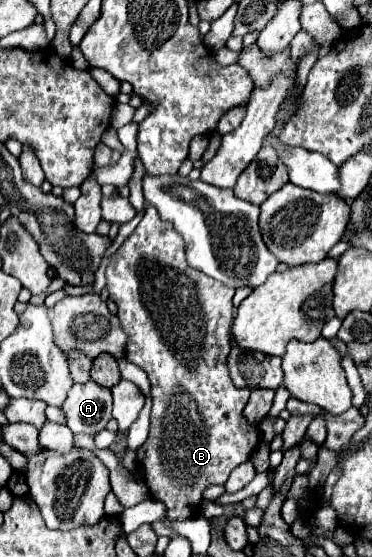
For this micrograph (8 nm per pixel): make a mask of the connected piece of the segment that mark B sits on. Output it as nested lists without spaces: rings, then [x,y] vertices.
[[[150,206],[145,210],[144,217],[135,228],[131,236],[125,240],[125,244],[111,256],[111,262],[107,266],[107,290],[109,290],[109,296],[115,300],[117,304],[117,316],[121,320],[121,326],[123,330],[127,332],[129,336],[129,344],[127,344],[127,354],[125,358],[139,366],[141,370],[145,370],[145,374],[149,376],[149,382],[151,382],[151,398],[153,398],[153,410],[151,410],[151,430],[149,430],[149,438],[145,440],[143,446],[137,448],[137,460],[139,464],[143,466],[143,476],[145,476],[145,484],[149,486],[149,492],[155,500],[163,502],[165,504],[165,516],[167,520],[171,522],[179,522],[179,520],[187,520],[187,518],[195,518],[199,514],[199,504],[203,502],[203,492],[207,490],[207,486],[211,484],[225,484],[231,470],[235,466],[239,466],[241,462],[249,460],[253,450],[257,448],[259,444],[259,428],[251,426],[245,416],[243,416],[243,408],[249,400],[249,390],[239,390],[237,386],[233,386],[233,380],[229,378],[229,368],[227,368],[227,356],[229,356],[229,350],[231,350],[231,336],[229,336],[229,330],[231,330],[231,322],[233,322],[233,304],[231,304],[231,298],[235,294],[233,288],[229,286],[223,286],[221,282],[209,278],[207,274],[201,274],[199,270],[191,268],[187,262],[185,262],[185,244],[183,244],[183,238],[181,234],[177,234],[177,230],[173,230],[173,224],[171,222],[163,222],[159,218],[159,214],[155,207]]]

